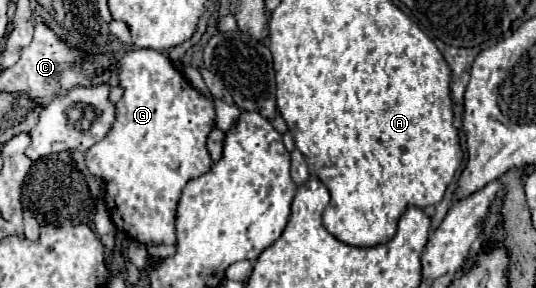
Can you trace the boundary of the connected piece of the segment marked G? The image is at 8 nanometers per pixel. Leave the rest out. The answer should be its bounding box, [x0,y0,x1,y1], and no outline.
[86,49,214,245]

